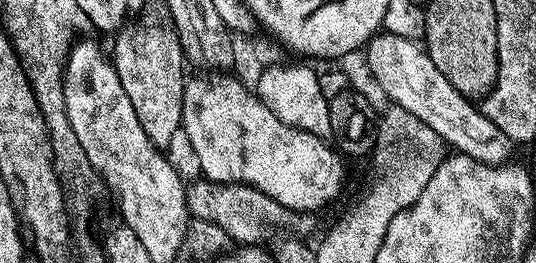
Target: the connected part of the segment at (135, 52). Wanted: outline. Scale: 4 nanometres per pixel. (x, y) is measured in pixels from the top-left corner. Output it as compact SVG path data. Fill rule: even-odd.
M147 16L140 24L128 23L114 40L113 63L125 94L129 94L129 102L133 102L137 122L141 122L156 148L167 150L171 139L180 135L183 122L185 59L179 36L170 23L159 24L157 17Z

